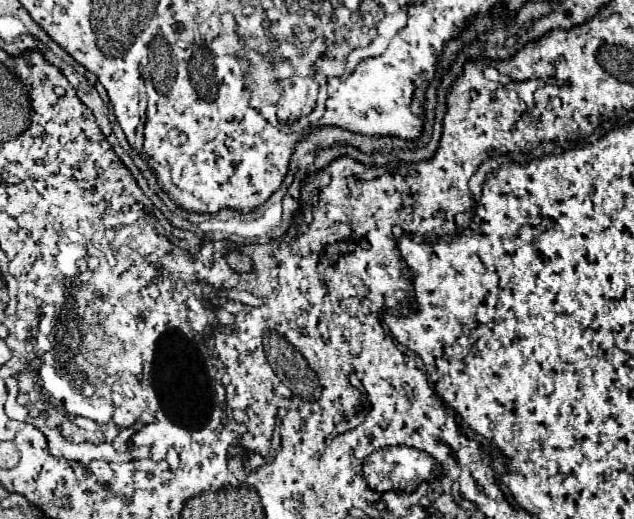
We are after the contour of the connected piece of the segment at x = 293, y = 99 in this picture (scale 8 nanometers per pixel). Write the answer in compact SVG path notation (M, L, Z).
M294 75L289 79L278 81L277 84L283 89L277 108L280 122L291 124L313 110L319 87L312 78Z

